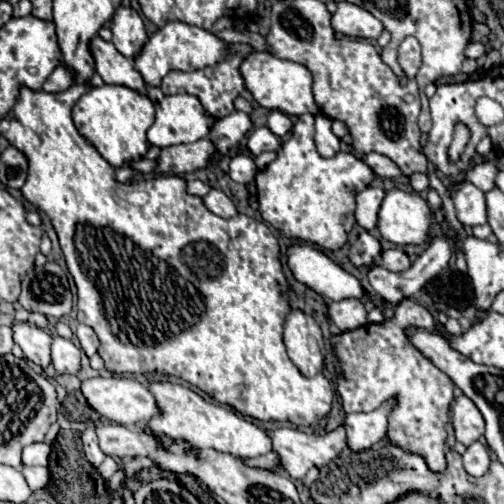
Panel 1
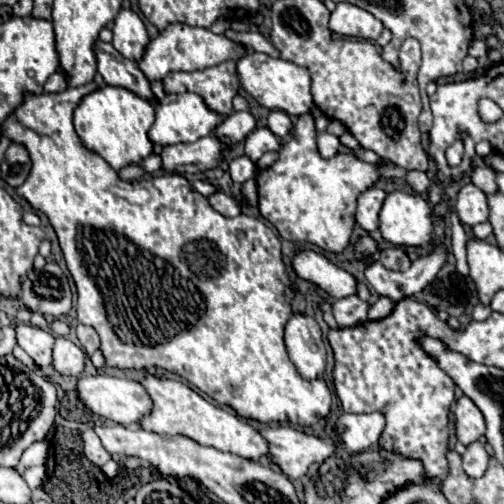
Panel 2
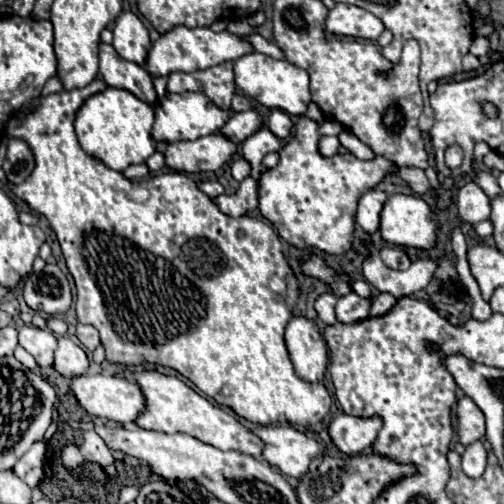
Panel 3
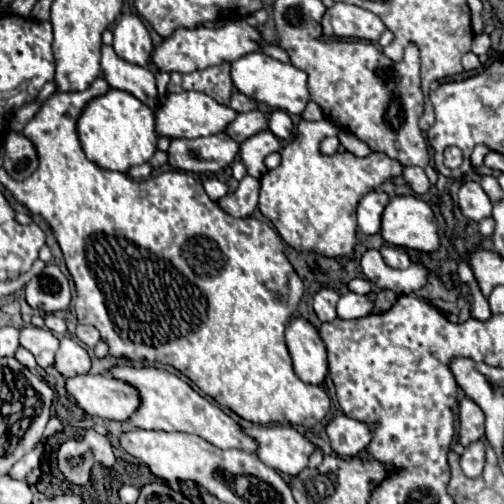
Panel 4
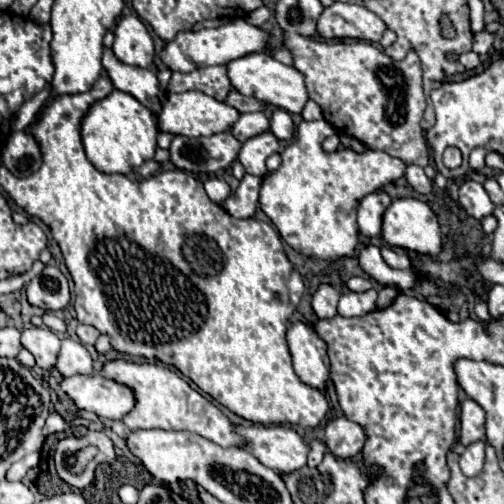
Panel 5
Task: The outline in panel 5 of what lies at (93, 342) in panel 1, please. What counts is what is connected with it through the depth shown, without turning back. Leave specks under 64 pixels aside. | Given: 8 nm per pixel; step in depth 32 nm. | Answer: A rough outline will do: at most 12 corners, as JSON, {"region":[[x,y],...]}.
{"region":[[78,324],[76,334],[84,344],[94,344],[100,332]]}

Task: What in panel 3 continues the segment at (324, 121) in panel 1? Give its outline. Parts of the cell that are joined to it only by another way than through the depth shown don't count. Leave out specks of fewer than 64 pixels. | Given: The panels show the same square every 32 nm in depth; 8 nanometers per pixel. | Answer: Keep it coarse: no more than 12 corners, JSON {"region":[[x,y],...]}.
{"region":[[322,136],[318,142],[322,156],[334,156],[340,148],[336,136]]}

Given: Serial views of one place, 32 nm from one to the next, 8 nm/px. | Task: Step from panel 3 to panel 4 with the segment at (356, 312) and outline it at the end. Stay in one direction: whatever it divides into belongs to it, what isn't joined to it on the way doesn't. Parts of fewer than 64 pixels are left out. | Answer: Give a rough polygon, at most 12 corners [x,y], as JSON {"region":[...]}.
{"region":[[342,294],[338,318],[356,320],[372,312],[374,294]]}

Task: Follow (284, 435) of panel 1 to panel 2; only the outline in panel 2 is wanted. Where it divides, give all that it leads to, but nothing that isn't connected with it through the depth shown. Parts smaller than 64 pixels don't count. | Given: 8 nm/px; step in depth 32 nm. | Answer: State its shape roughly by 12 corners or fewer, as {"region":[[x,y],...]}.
{"region":[[260,426],[272,462],[292,480],[342,446],[286,426]]}

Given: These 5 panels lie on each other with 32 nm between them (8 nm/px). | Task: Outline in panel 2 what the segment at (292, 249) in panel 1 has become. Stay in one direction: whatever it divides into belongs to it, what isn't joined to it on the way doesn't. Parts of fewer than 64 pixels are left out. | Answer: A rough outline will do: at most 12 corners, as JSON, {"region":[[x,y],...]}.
{"region":[[298,250],[298,278],[332,300],[358,294],[358,280],[314,250]]}

